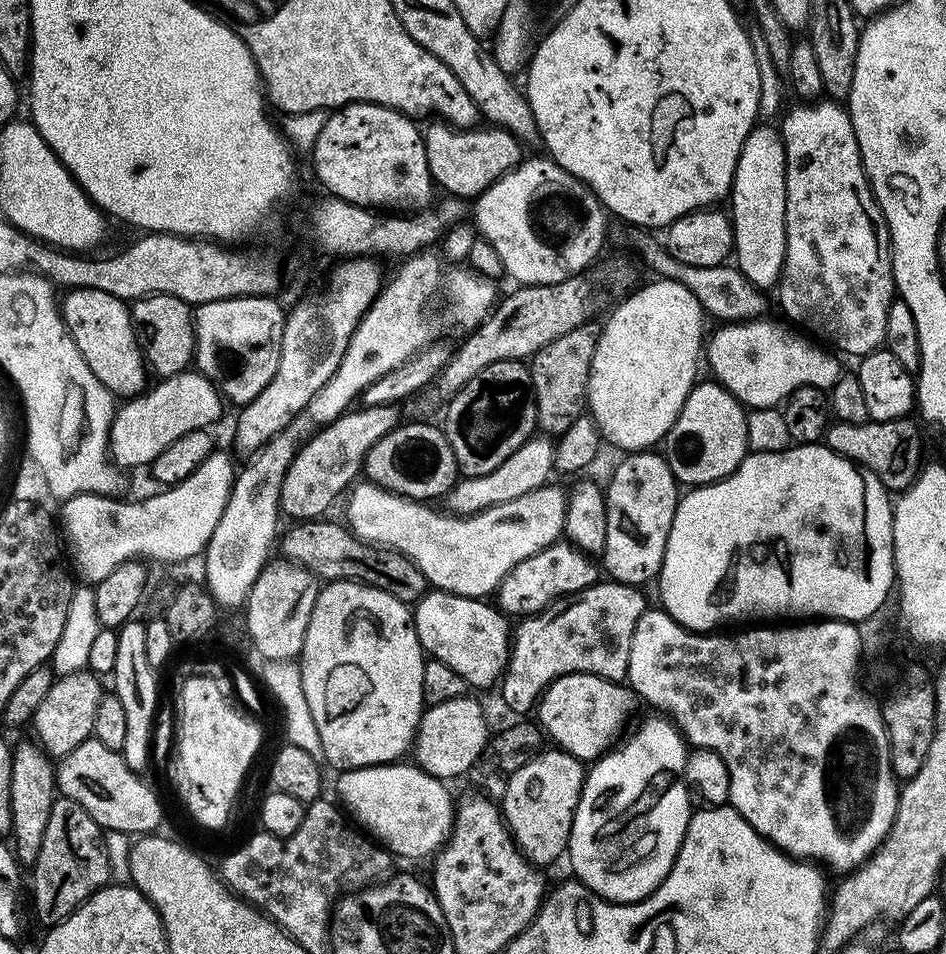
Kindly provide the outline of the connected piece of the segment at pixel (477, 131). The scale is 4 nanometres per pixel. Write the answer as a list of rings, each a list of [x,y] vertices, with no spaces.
[[[432,122],[427,129],[423,129],[424,137],[424,157],[428,163],[428,169],[432,175],[433,181],[445,188],[447,195],[452,198],[475,198],[481,192],[486,191],[492,183],[507,172],[512,171],[522,159],[520,147],[521,141],[516,139],[507,129],[495,126],[473,127],[471,130],[454,130],[452,125],[447,122]]]

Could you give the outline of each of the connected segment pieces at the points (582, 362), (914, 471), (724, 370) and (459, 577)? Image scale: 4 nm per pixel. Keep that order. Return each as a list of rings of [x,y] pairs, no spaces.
[[[599,323],[583,324],[570,330],[570,334],[562,334],[562,338],[554,338],[531,357],[532,393],[536,395],[536,422],[541,433],[559,438],[579,416],[585,415],[590,366],[601,331]]]
[[[905,418],[902,420],[891,420],[890,422],[878,422],[877,420],[869,420],[866,424],[841,424],[839,422],[829,423],[828,430],[826,433],[826,447],[830,449],[831,452],[837,452],[839,456],[844,456],[848,460],[852,461],[853,464],[858,464],[862,468],[869,468],[876,477],[884,484],[885,488],[888,489],[889,493],[899,494],[905,492],[912,483],[916,481],[916,475],[919,474],[922,467],[922,459],[920,460],[920,455],[923,454],[924,448],[920,445],[920,432],[916,429],[917,421],[912,418]]]
[[[761,318],[742,322],[725,323],[720,326],[706,344],[706,362],[708,360],[717,383],[723,385],[741,404],[749,409],[777,407],[787,399],[790,393],[804,385],[814,385],[828,391],[844,374],[837,359],[831,351],[824,351],[809,337],[804,338],[797,329],[787,323],[774,322]]]
[[[356,482],[347,493],[348,505],[344,508],[343,519],[359,540],[367,544],[379,544],[382,548],[392,548],[409,556],[422,570],[422,574],[433,589],[441,592],[453,592],[455,596],[471,596],[488,598],[499,588],[502,578],[518,566],[530,554],[538,554],[546,546],[557,543],[564,530],[564,519],[568,509],[568,497],[565,489],[555,488],[549,482],[543,488],[530,490],[530,494],[522,494],[522,498],[514,498],[510,502],[502,502],[493,508],[475,512],[473,516],[458,516],[447,510],[439,512],[436,506],[419,500],[407,500],[382,486],[371,482]]]

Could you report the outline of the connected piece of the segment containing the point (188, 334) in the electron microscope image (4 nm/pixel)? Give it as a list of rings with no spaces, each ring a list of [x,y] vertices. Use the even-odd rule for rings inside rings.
[[[158,294],[157,296],[141,296],[140,299],[131,301],[130,311],[140,351],[144,353],[147,367],[155,375],[157,372],[157,377],[173,376],[185,371],[193,363],[196,355],[193,305],[187,304],[182,298],[174,298],[170,294]]]

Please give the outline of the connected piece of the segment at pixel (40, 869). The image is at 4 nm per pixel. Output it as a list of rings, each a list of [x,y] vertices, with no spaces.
[[[57,798],[52,807],[50,822],[46,822],[46,834],[42,834],[42,846],[38,850],[38,858],[31,865],[32,872],[32,904],[36,907],[36,916],[44,926],[61,924],[74,910],[78,910],[100,888],[109,883],[111,868],[107,860],[107,850],[104,845],[104,833],[78,806],[78,802]]]

